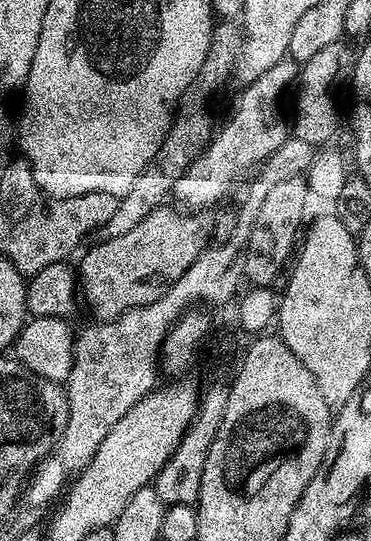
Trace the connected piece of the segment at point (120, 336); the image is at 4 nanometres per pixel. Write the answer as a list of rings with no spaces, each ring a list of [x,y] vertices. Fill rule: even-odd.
[[[291,135],[256,170],[256,177],[250,183],[243,203],[236,210],[237,226],[229,241],[208,246],[175,285],[151,305],[128,310],[109,322],[91,323],[91,326],[76,334],[72,369],[65,382],[68,397],[67,427],[55,448],[65,474],[80,474],[94,459],[96,449],[99,449],[103,438],[107,437],[120,417],[154,390],[158,382],[156,379],[157,371],[159,375],[162,341],[166,339],[166,333],[173,324],[191,308],[225,303],[240,292],[240,283],[245,279],[246,243],[250,239],[251,229],[254,228],[264,198],[278,182],[308,172],[316,152],[316,146]]]

